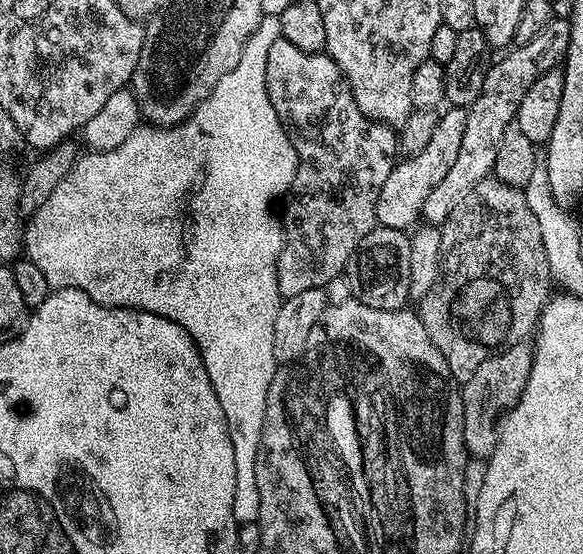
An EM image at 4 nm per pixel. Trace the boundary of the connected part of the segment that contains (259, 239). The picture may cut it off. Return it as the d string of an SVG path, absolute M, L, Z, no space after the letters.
M262 16L259 27L255 27L255 31L251 35L251 39L247 39L247 43L243 47L243 55L239 59L239 63L235 63L235 67L231 71L227 71L227 75L223 75L223 79L219 79L219 83L215 83L215 87L211 91L211 95L207 95L207 99L203 99L197 109L194 109L180 125L170 125L168 127L139 127L129 136L119 147L115 147L111 151L89 151L78 160L77 164L70 169L69 174L64 177L55 187L55 191L51 191L51 195L47 199L47 203L43 203L43 207L39 207L37 212L28 218L25 226L25 240L23 242L23 253L26 258L31 259L40 271L43 271L44 278L47 279L50 290L55 289L78 289L83 291L91 299L95 299L95 303L100 305L110 305L113 309L138 309L139 311L147 311L151 315L159 315L163 319L171 319L175 323L179 323L191 335L191 339L197 345L199 355L203 359L203 367L207 367L207 375L211 379L211 387L215 387L215 395L219 395L219 407L223 407L223 415L227 419L227 427L231 435L231 443L235 447L235 519L239 523L253 523L257 520L257 496L259 489L255 483L255 459L257 452L261 446L261 436L263 435L263 423L265 422L265 404L267 403L267 391L273 382L273 376L278 371L279 362L275 355L275 347L273 340L275 339L275 317L279 315L279 307L283 300L279 292L279 283L277 282L277 260L281 254L281 248L285 242L285 234L281 227L278 214L273 214L273 204L284 198L295 180L295 171L297 170L297 152L291 143L291 139L287 135L287 131L279 123L279 115L275 115L275 107L271 107L271 99L267 95L267 54L270 51L271 43L275 43L275 39L281 37L281 18Z

